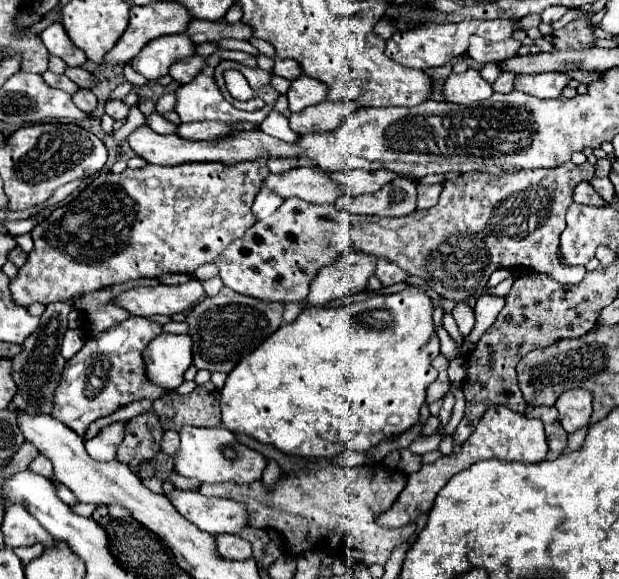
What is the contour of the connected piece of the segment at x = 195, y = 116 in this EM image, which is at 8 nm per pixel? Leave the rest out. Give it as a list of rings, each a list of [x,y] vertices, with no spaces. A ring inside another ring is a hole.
[[[217,50],[217,52],[213,52],[213,54],[205,60],[205,68],[203,68],[189,84],[183,84],[183,86],[179,86],[179,88],[175,90],[175,98],[177,98],[177,102],[175,102],[175,112],[179,114],[181,122],[221,120],[221,122],[227,122],[227,124],[233,124],[233,122],[257,122],[257,124],[261,124],[261,122],[265,120],[265,116],[273,110],[273,104],[275,104],[279,92],[277,92],[273,86],[269,86],[269,84],[267,84],[265,88],[261,88],[261,94],[259,94],[259,96],[265,100],[265,108],[261,108],[261,110],[257,110],[257,112],[237,110],[235,106],[231,106],[231,104],[223,98],[223,94],[219,94],[217,84],[215,84],[215,80],[213,80],[213,68],[215,68],[221,60],[225,60],[225,58],[233,58],[233,60],[241,62],[241,64],[245,64],[245,66],[257,66],[255,56],[245,54],[245,52],[237,52],[237,50]]]

